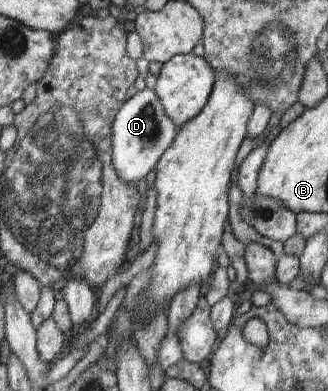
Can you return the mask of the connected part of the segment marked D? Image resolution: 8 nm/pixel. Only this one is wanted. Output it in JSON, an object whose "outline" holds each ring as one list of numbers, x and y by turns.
{"outline":[[150,88,139,90,125,100,112,125,112,164,119,177,137,183,156,166,165,150,173,143,178,127,167,117,161,100]]}

